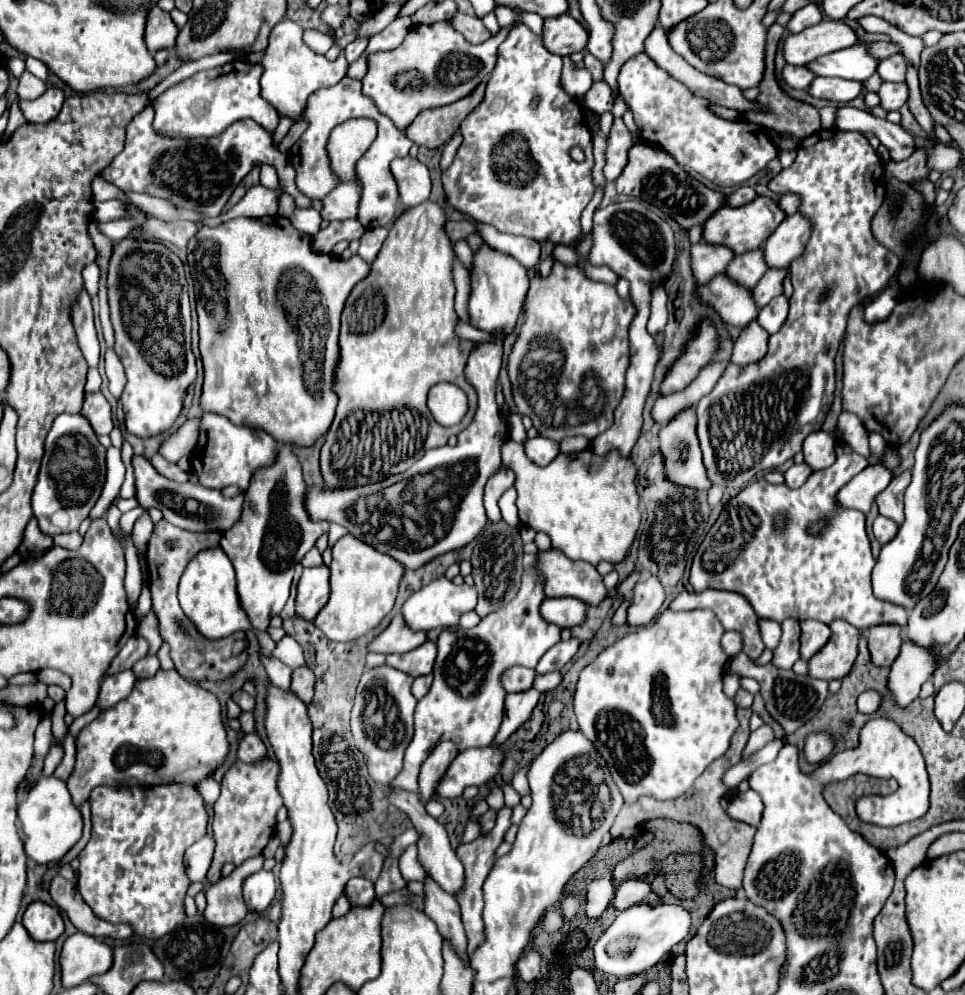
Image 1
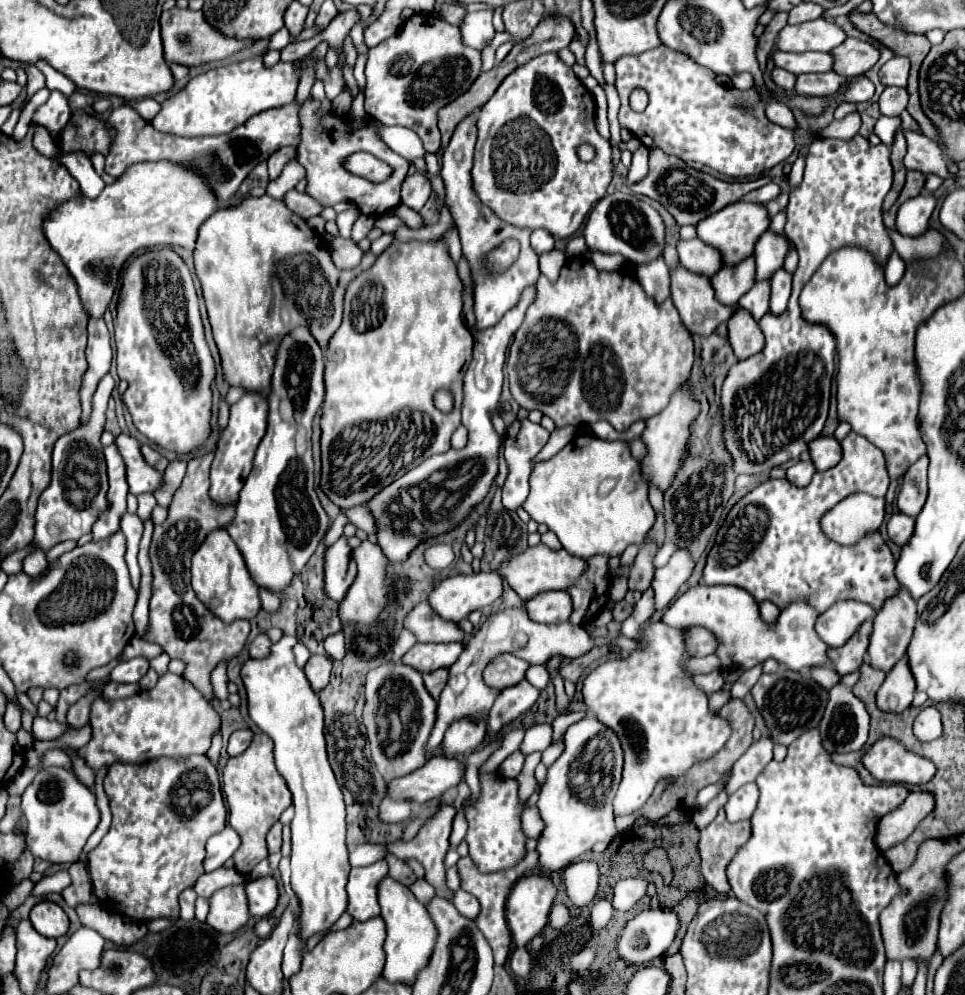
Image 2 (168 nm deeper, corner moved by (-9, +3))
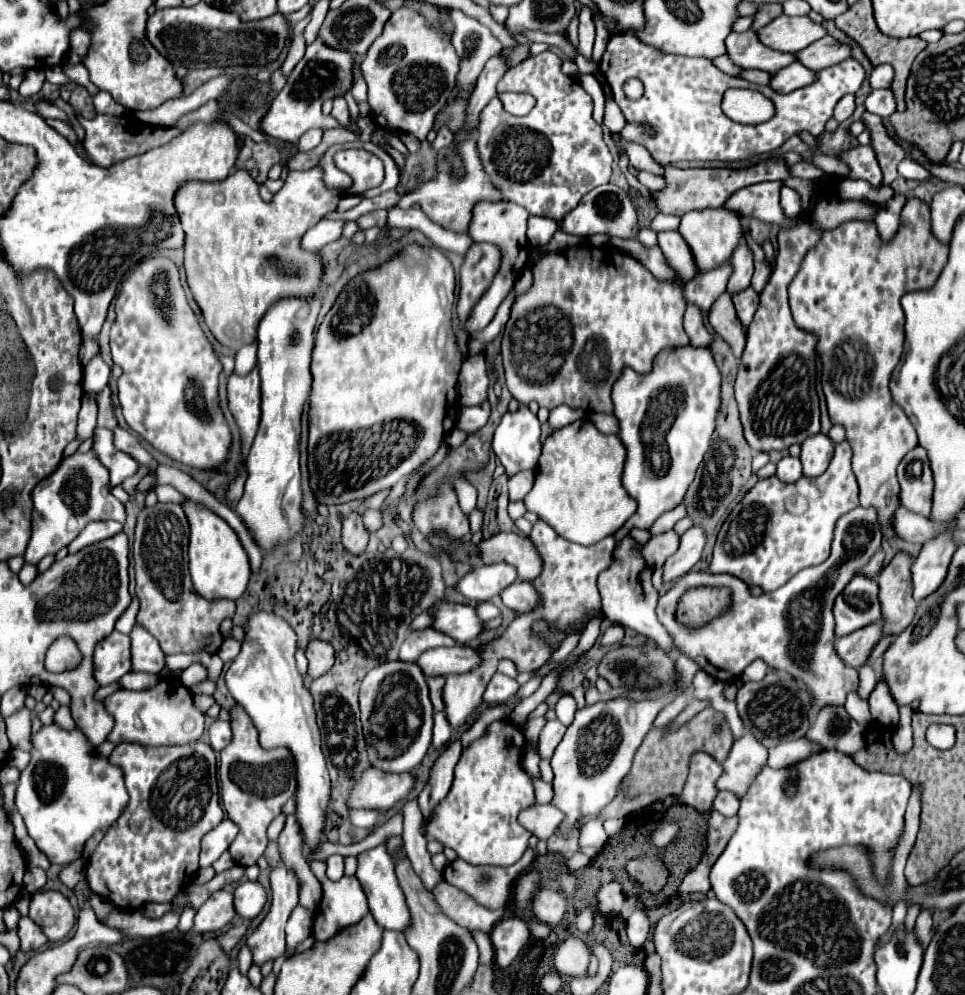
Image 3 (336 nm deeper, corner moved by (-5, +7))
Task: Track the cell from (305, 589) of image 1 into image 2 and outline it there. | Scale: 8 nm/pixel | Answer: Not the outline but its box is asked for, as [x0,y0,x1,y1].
[325,537,357,601]

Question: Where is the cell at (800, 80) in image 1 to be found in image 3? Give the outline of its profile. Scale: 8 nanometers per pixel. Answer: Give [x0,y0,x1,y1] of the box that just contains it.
[741,69,771,85]

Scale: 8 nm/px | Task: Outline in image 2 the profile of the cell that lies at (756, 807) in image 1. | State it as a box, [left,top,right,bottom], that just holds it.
[725,783,759,823]

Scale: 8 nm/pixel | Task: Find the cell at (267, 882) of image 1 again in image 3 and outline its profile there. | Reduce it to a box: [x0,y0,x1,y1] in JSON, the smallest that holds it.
[233,881,267,919]

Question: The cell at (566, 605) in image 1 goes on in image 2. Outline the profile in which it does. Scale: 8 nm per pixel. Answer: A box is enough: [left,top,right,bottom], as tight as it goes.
[523,591,571,623]

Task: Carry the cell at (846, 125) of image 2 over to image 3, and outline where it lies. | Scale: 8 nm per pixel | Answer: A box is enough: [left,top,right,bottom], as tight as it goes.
[833,95,855,123]

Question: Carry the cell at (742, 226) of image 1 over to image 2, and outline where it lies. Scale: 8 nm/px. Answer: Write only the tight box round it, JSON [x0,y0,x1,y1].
[697,201,769,265]

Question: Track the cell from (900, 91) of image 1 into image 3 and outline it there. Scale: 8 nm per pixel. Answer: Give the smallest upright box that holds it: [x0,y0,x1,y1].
[865,89,897,119]

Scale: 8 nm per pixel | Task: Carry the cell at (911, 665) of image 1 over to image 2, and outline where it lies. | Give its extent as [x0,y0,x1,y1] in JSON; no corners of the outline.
[877,659,915,713]

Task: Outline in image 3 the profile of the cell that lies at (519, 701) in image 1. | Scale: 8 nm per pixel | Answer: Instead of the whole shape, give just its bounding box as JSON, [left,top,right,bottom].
[483,673,519,705]

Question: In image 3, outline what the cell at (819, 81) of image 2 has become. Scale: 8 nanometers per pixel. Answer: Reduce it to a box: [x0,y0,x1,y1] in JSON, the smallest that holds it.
[769,61,817,93]

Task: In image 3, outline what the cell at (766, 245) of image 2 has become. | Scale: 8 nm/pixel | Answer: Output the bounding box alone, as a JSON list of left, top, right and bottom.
[729,241,753,293]

